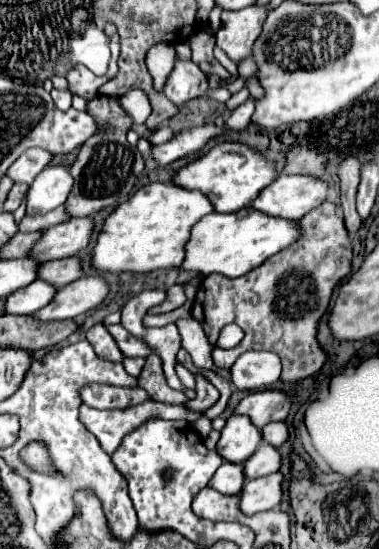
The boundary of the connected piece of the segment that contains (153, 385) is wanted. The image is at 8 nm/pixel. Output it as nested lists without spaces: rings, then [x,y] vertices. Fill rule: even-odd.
[[[148,357],[146,365],[138,377],[138,385],[150,395],[154,401],[164,401],[164,403],[188,403],[188,397],[182,391],[174,391],[168,387],[164,381],[164,371],[160,365],[160,357]]]

